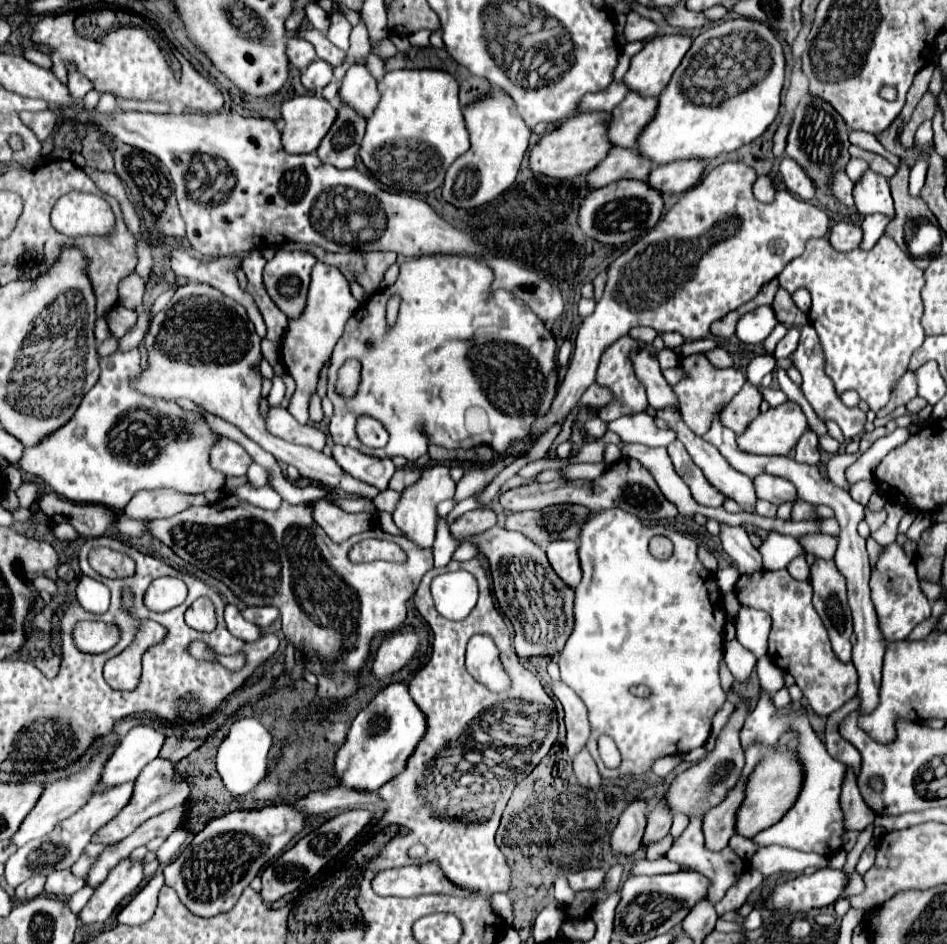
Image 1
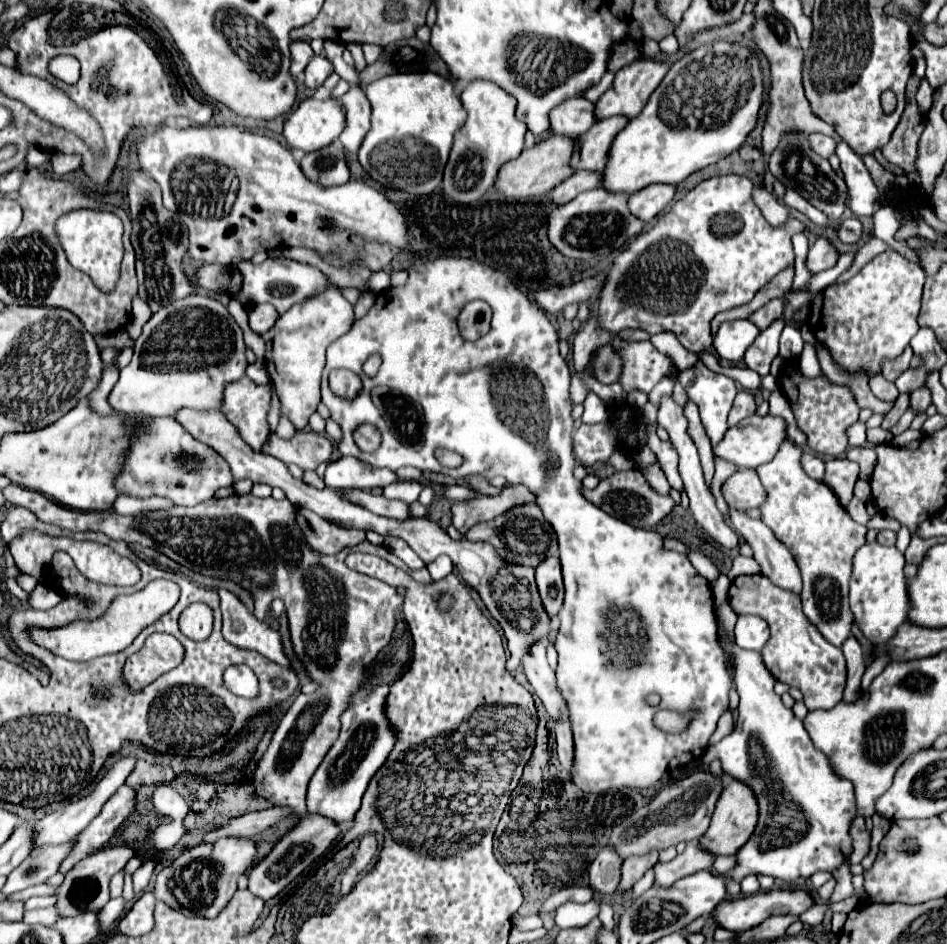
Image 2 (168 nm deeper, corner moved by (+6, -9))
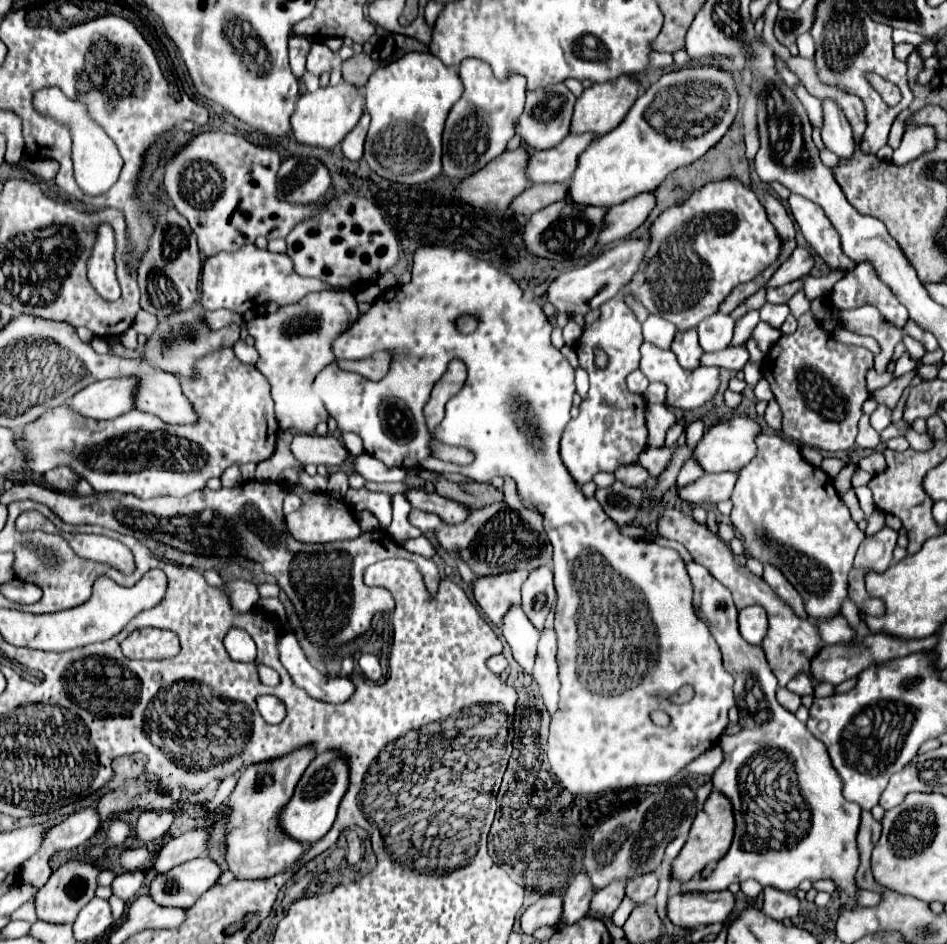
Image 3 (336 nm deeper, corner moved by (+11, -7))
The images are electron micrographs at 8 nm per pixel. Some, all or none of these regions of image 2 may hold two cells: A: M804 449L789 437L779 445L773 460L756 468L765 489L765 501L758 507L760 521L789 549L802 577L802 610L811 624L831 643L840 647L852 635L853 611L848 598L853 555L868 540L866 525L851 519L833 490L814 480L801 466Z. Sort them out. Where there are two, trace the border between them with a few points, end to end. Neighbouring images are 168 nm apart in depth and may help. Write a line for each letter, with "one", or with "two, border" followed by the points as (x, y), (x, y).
A: one

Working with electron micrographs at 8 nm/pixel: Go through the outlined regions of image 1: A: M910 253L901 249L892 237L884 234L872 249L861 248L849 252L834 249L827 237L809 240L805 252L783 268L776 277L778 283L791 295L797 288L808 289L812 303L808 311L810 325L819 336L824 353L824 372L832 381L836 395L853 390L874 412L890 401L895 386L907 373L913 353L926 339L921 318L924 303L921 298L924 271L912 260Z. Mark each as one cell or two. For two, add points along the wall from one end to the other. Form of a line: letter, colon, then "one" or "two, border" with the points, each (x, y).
A: one

